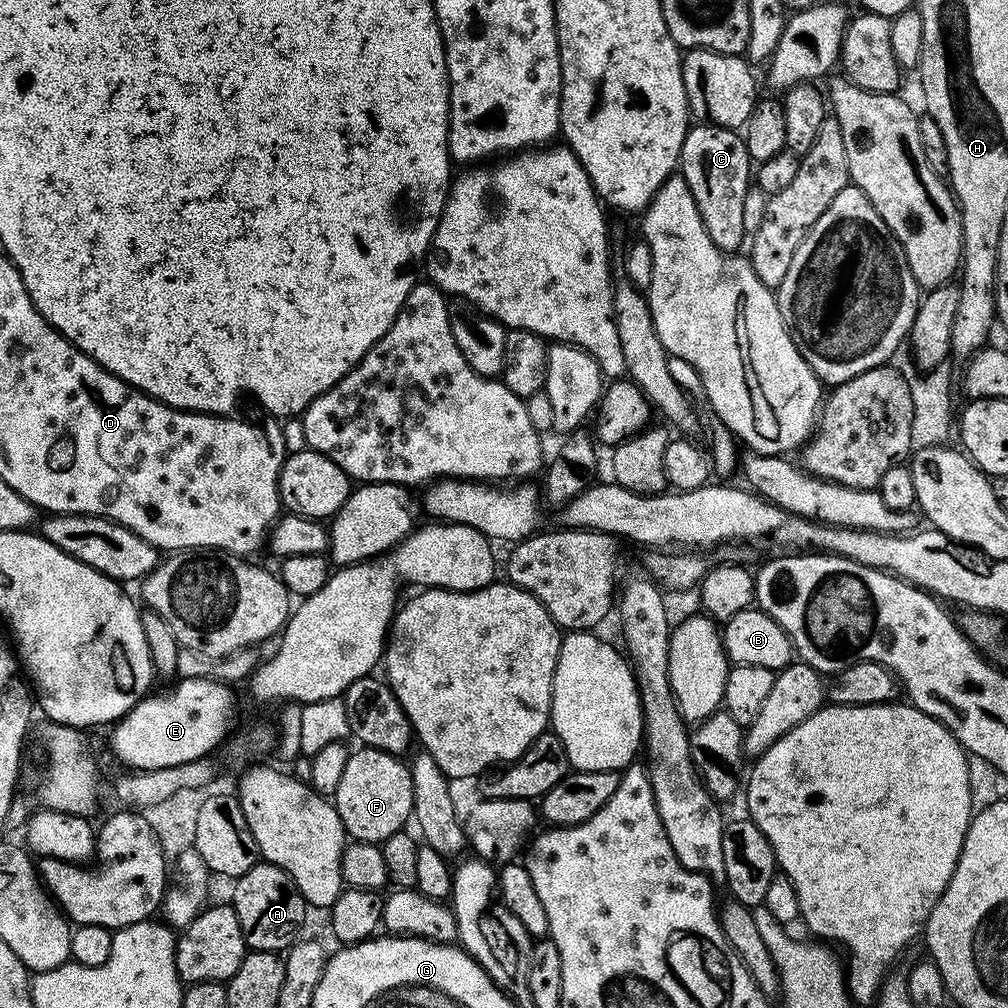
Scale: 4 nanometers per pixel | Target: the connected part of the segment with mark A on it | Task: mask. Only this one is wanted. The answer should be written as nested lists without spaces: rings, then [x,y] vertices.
[[[258,862],[254,866],[250,866],[250,870],[246,870],[246,874],[235,877],[232,888],[232,897],[230,903],[234,914],[238,914],[238,926],[242,926],[242,938],[245,945],[254,952],[275,952],[283,953],[296,943],[300,932],[304,928],[304,919],[310,913],[310,905],[304,900],[304,895],[298,890],[298,886],[294,886],[294,878],[290,878],[290,874],[286,874],[286,870],[282,870],[278,866],[267,862]]]

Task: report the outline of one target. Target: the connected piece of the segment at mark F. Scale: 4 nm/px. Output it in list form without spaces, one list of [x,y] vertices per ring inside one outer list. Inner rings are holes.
[[[357,747],[349,755],[346,771],[334,797],[336,813],[345,833],[352,840],[380,844],[390,834],[401,831],[413,815],[414,791],[411,789],[411,770],[399,756],[391,756],[377,748]]]

